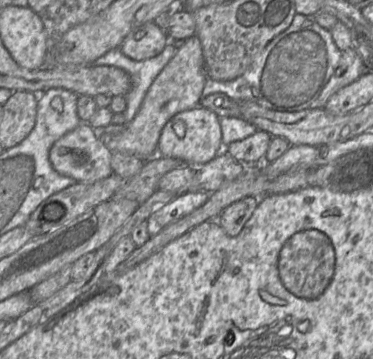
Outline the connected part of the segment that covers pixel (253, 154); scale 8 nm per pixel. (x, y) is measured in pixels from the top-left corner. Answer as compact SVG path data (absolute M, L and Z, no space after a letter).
M258 129L253 135L230 143L226 148L223 148L223 151L227 151L235 160L247 167L262 165L271 139L272 135Z

